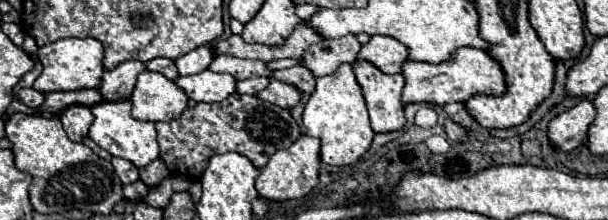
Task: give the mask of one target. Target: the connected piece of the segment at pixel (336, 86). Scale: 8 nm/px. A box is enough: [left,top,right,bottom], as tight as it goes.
[303,64,375,166]

